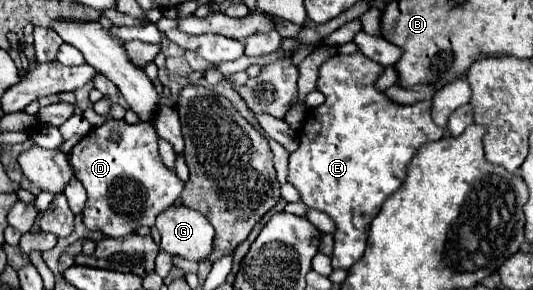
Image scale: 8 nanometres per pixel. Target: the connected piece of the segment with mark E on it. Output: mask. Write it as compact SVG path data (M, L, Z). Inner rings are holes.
M336 54L320 66L316 90L326 96L326 102L312 110L304 122L304 128L298 132L300 146L290 154L290 174L288 182L300 192L302 202L316 210L326 212L334 218L334 252L332 266L348 270L354 262L358 262L366 250L366 234L370 222L378 216L376 212L382 208L386 198L390 198L404 182L410 160L418 154L418 148L426 142L440 140L444 136L444 128L436 126L430 116L432 102L416 102L412 106L400 106L390 102L382 92L374 88L374 82L382 66L366 58L364 54Z

